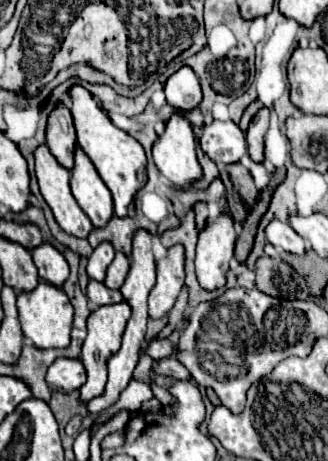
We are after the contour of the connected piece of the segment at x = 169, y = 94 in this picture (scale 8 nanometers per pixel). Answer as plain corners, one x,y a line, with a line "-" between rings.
188,65
180,67
176,73
172,73
168,77
164,91
166,91
166,101
178,111
192,109
202,99
202,89
200,89
198,77
192,71
192,67
188,67

